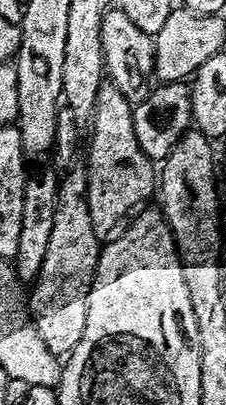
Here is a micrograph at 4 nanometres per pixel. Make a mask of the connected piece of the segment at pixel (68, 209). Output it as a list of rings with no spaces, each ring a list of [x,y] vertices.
[[[70,169],[65,172],[61,176],[60,182],[58,184],[58,199],[56,201],[56,209],[55,209],[55,217],[53,218],[52,224],[52,235],[48,240],[48,249],[44,254],[44,261],[42,268],[38,273],[38,277],[32,283],[32,286],[29,288],[30,291],[30,309],[28,305],[28,311],[31,311],[34,314],[34,318],[32,318],[32,324],[36,333],[39,335],[40,340],[44,341],[44,345],[56,355],[57,357],[66,357],[69,356],[70,352],[76,349],[76,345],[80,341],[80,337],[84,337],[84,329],[86,328],[86,322],[88,321],[88,305],[90,301],[90,284],[94,281],[94,276],[98,270],[98,256],[100,254],[100,242],[98,243],[98,239],[100,239],[99,232],[94,230],[94,226],[92,225],[92,217],[88,213],[88,197],[86,194],[88,193],[88,181],[86,180],[86,172],[82,169]]]

